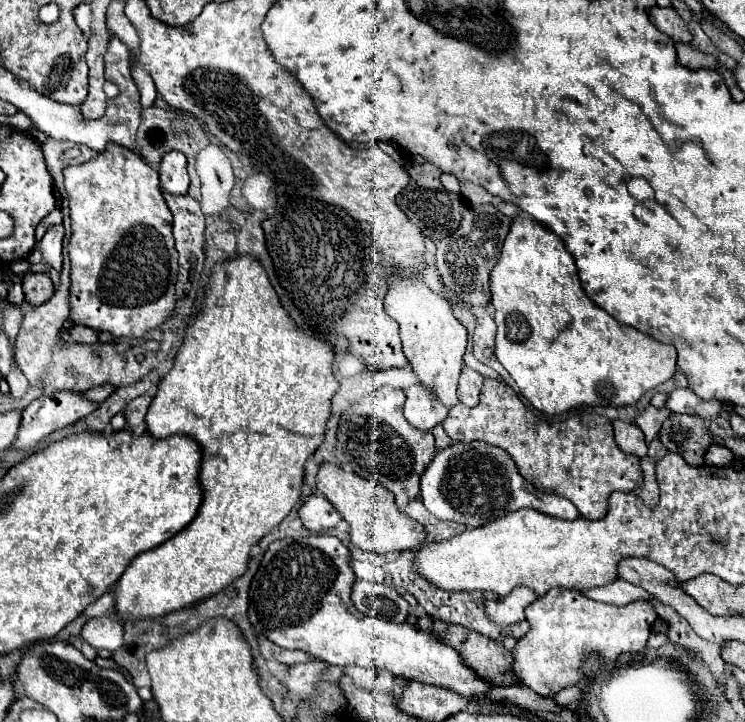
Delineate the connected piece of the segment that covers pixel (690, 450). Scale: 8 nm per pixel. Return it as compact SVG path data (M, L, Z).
M674 414L666 420L660 430L660 440L670 452L680 454L694 468L702 466L704 450L712 444L712 436L702 418L690 414Z

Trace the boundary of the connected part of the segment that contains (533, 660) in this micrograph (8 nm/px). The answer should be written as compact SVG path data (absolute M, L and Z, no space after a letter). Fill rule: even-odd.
M550 590L544 598L528 606L526 620L530 632L510 650L514 656L512 672L518 678L518 686L526 686L538 696L552 698L584 678L580 666L592 652L600 654L606 662L616 662L622 654L636 654L642 650L650 638L656 612L648 602L612 606L594 602L578 590Z

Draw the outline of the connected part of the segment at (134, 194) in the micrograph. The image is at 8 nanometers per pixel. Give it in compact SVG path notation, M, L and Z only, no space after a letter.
M120 146L108 148L108 154L98 154L92 158L92 162L80 164L80 166L68 166L64 168L66 176L66 192L70 198L70 218L72 218L72 236L68 244L70 254L70 316L68 320L74 326L88 326L96 332L110 332L116 338L142 338L150 330L160 328L164 322L170 320L170 316L176 312L176 272L178 272L178 252L174 248L172 238L172 214L160 194L158 186L158 172L154 172L138 154L132 154L130 150L120 150Z

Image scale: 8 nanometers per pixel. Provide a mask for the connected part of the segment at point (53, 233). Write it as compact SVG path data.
M54 224L48 226L42 242L40 242L40 252L42 258L48 262L48 266L60 270L62 266L62 238L64 238L64 226Z

